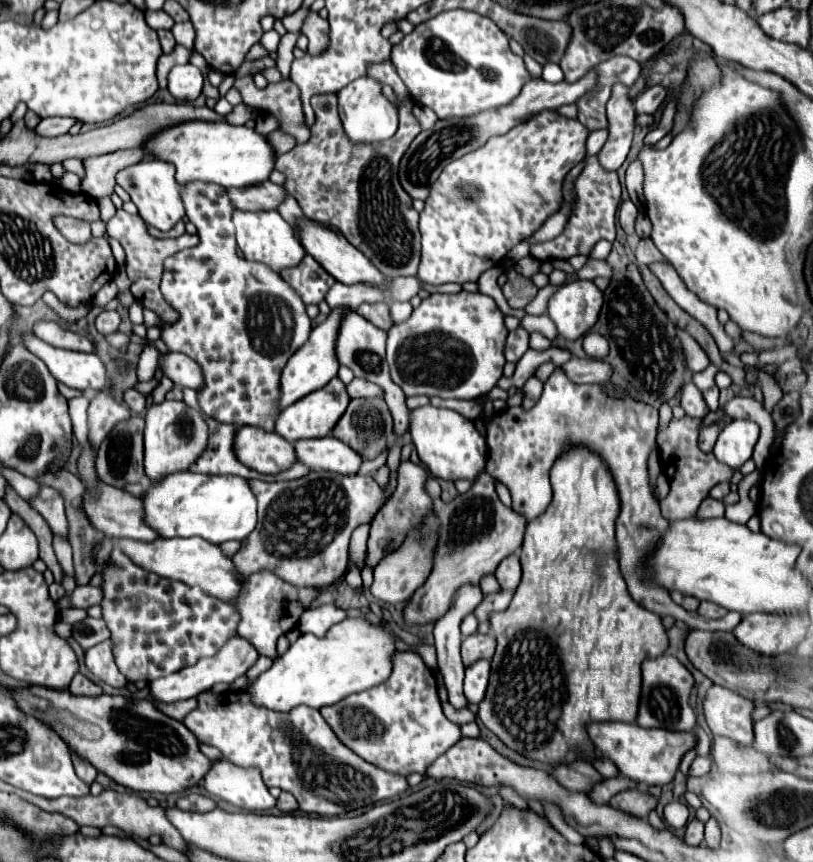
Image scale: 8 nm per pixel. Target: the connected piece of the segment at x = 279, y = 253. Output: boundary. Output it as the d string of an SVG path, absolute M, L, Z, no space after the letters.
M235 211L233 223L237 227L237 245L247 261L261 261L279 273L287 267L299 265L305 257L305 249L297 241L293 227L277 211Z

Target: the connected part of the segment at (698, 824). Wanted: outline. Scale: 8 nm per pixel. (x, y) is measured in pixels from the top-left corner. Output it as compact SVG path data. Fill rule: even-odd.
M693 819L689 825L687 825L687 833L685 833L685 841L689 845L699 845L703 841L703 821L699 819Z

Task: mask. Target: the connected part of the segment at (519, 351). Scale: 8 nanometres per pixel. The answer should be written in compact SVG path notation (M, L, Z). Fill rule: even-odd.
M521 325L515 331L509 331L505 345L505 359L509 363L517 363L527 349L529 349L529 333Z

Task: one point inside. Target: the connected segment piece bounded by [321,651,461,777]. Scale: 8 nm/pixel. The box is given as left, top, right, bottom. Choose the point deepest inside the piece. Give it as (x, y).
(399, 726)

